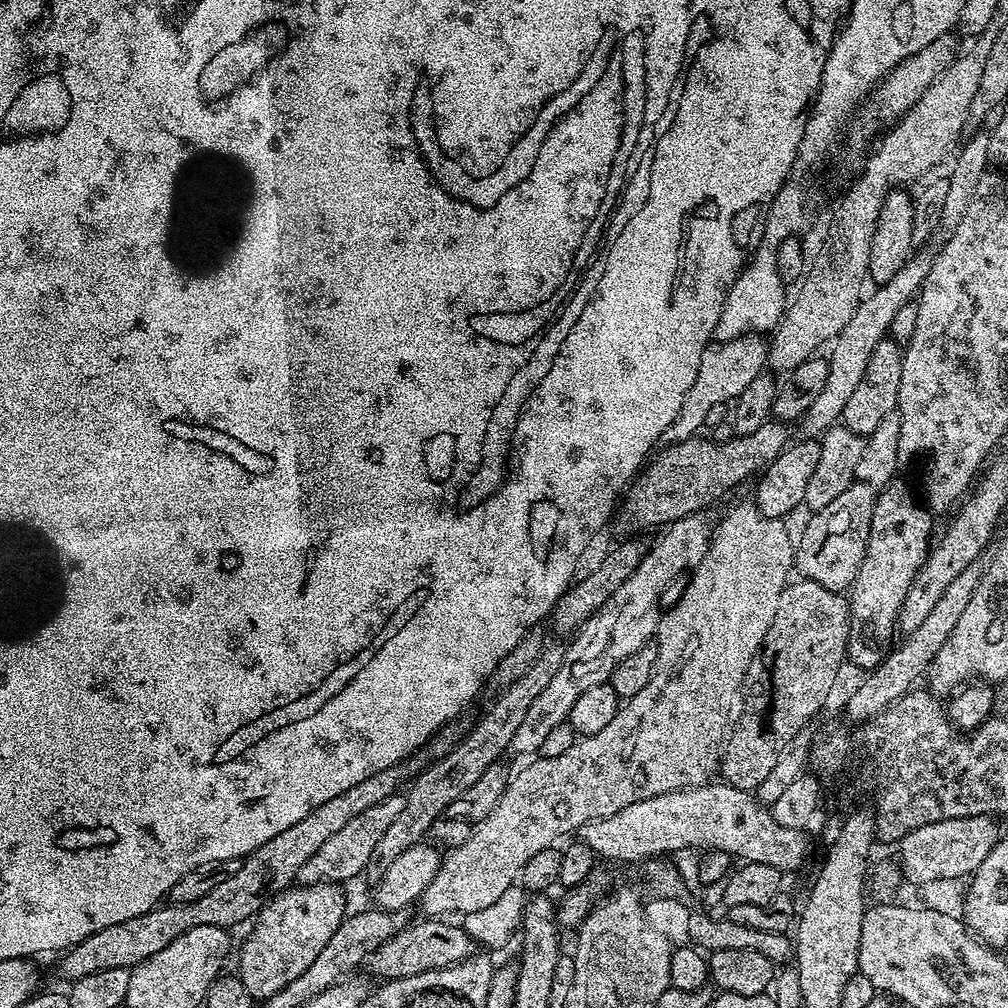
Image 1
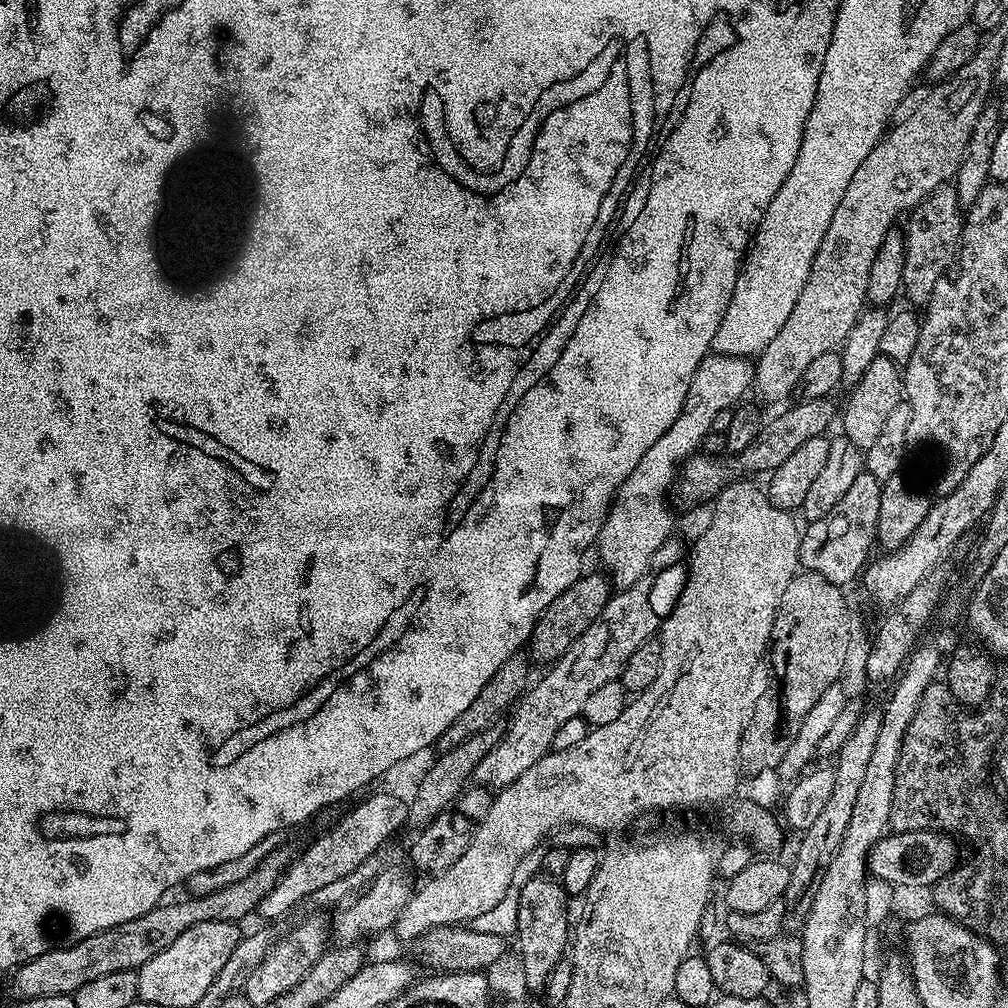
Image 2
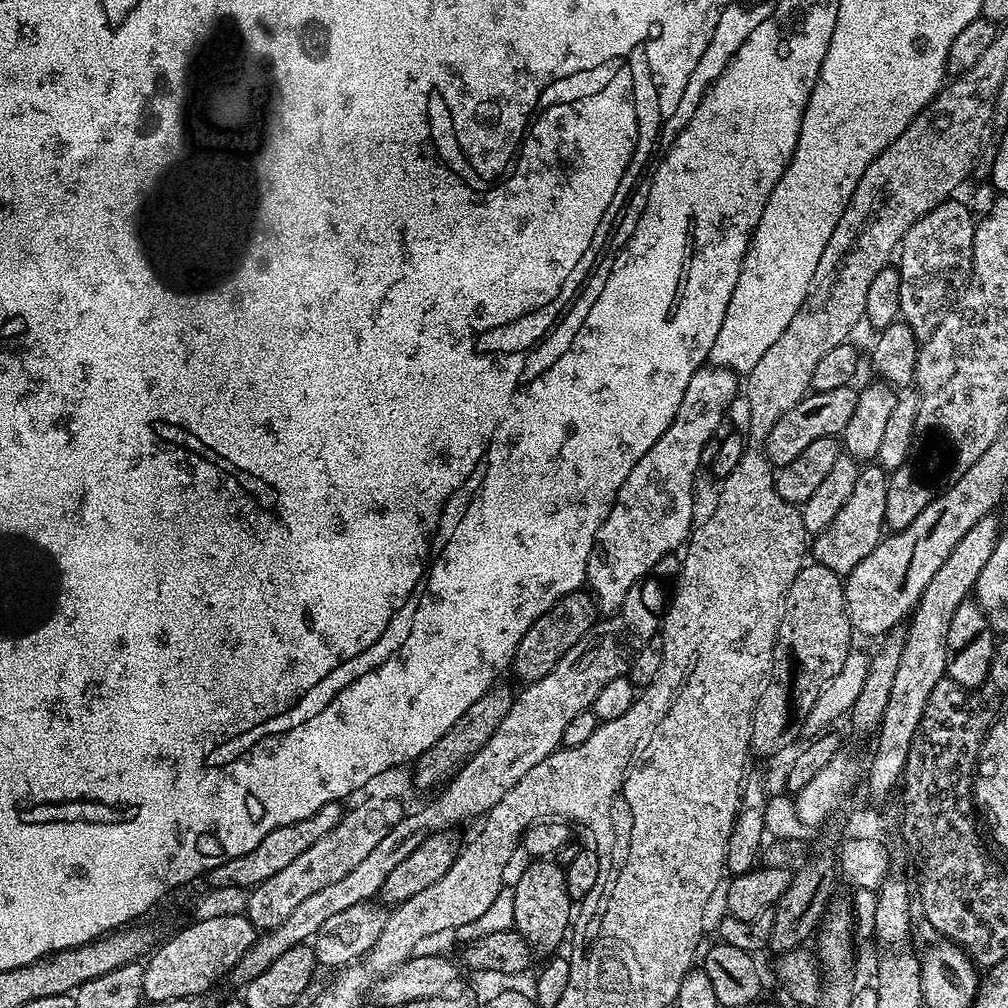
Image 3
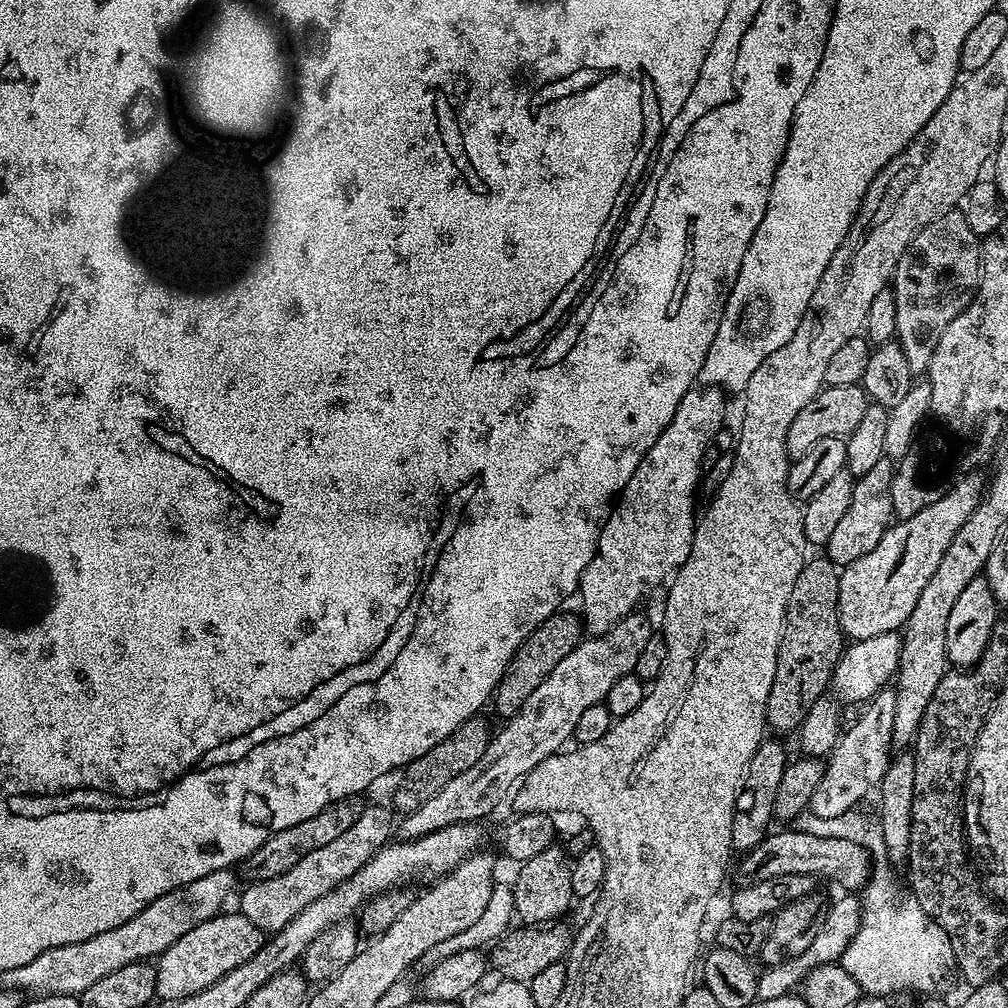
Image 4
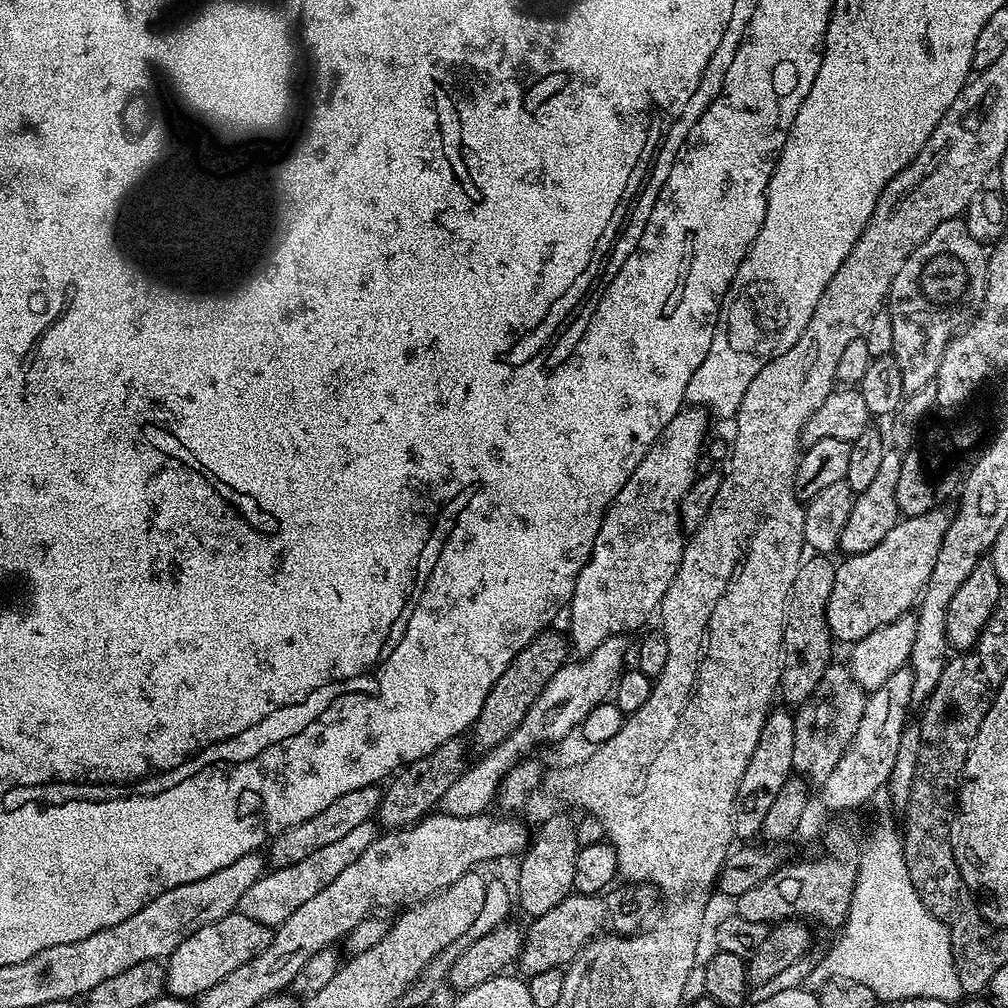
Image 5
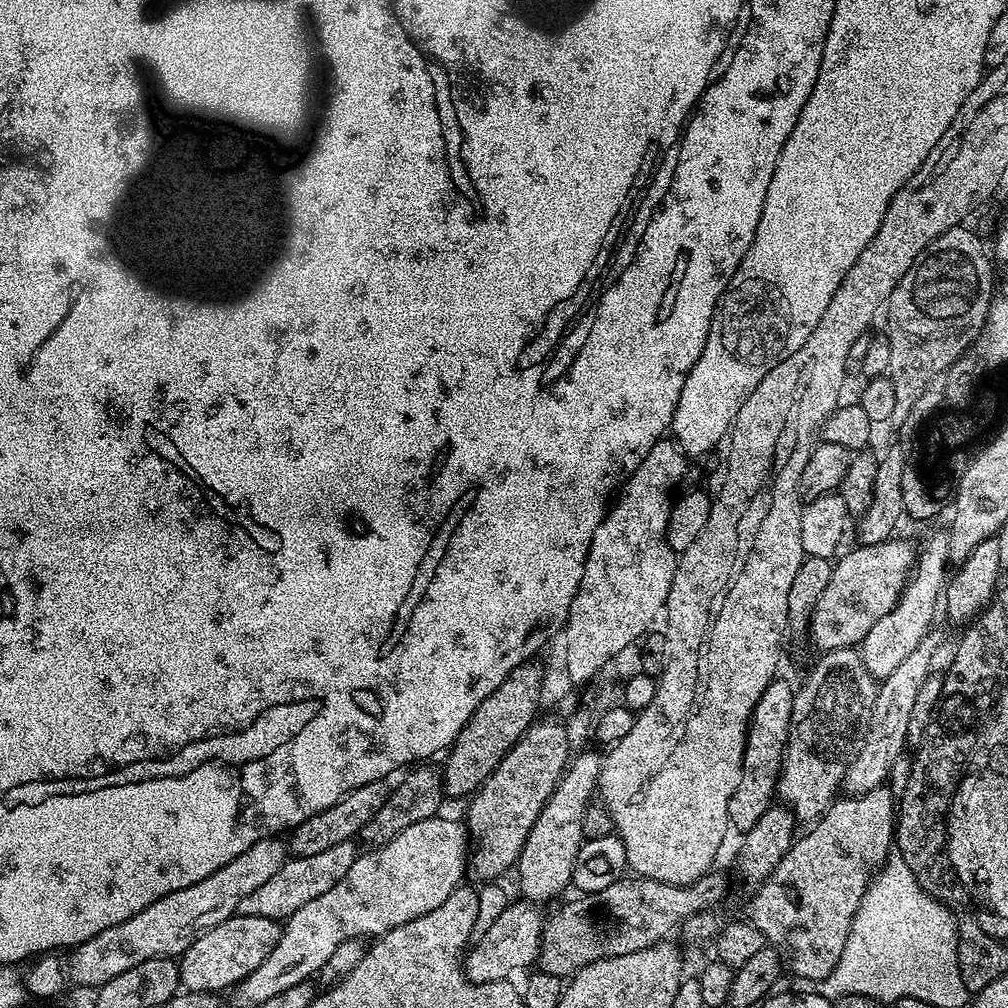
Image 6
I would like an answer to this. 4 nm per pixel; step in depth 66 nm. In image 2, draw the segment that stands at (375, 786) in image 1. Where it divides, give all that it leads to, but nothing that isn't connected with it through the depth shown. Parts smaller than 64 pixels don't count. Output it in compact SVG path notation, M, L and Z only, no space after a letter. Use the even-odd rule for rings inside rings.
M284 846L268 855L250 874L250 878L242 878L242 882L234 882L234 886L226 886L226 890L218 890L218 894L206 894L195 898L183 898L173 904L161 903L138 918L130 918L130 922L122 922L118 926L110 926L98 934L90 934L90 938L82 938L82 942L74 942L66 948L55 948L46 954L38 954L38 958L26 961L11 973L13 1001L26 998L38 998L46 994L74 994L86 982L91 982L102 974L118 974L138 970L154 954L162 954L178 934L190 930L190 926L198 926L198 922L211 920L243 921L243 916L255 913L260 907L262 898L274 890L280 881L281 872L285 872L290 863L290 855Z

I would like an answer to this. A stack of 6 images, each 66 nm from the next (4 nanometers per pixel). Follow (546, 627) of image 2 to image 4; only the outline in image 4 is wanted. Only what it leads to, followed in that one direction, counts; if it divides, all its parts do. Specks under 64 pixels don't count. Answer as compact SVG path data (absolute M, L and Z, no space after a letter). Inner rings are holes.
M565 610L557 611L544 623L529 634L522 646L514 654L514 658L507 664L502 678L499 680L499 686L493 693L493 703L502 718L513 716L521 708L522 702L530 698L534 692L546 680L551 670L554 670L558 663L566 658L566 655L580 644L584 636L583 623L581 619Z

